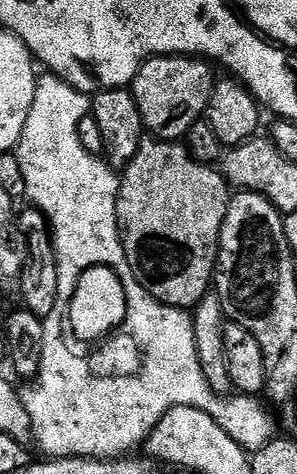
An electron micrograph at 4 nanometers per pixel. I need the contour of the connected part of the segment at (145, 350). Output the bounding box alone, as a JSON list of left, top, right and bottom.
[16,74,276,458]

